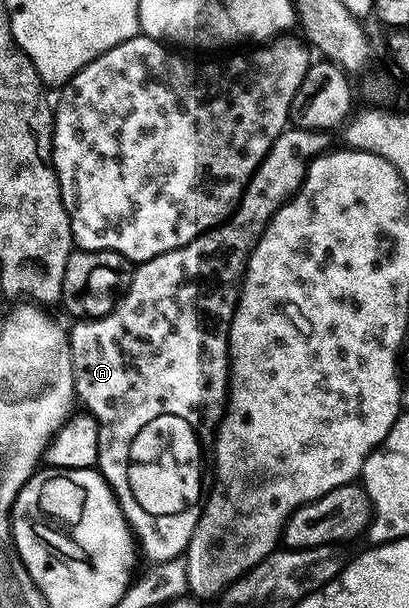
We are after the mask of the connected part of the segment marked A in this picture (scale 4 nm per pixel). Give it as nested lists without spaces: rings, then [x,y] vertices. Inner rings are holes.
[[[290,126],[275,138],[271,150],[263,158],[263,162],[255,170],[255,174],[247,182],[241,200],[233,209],[232,214],[209,232],[204,232],[199,238],[192,240],[187,246],[171,250],[167,254],[159,254],[150,260],[140,261],[136,265],[133,280],[129,289],[125,291],[116,308],[105,316],[96,318],[81,318],[72,329],[68,329],[69,345],[71,346],[71,362],[73,363],[73,390],[79,404],[86,408],[88,415],[97,422],[99,446],[97,447],[96,467],[101,477],[109,483],[113,497],[119,502],[121,513],[129,523],[129,531],[136,537],[135,544],[140,555],[149,559],[150,565],[163,564],[168,560],[178,559],[191,542],[191,534],[199,522],[201,512],[205,508],[207,499],[207,481],[211,476],[211,457],[213,441],[217,435],[217,426],[225,414],[225,405],[229,394],[229,331],[231,318],[237,309],[237,300],[241,297],[241,281],[245,279],[245,267],[253,247],[259,242],[263,230],[271,222],[271,218],[279,209],[291,199],[299,190],[303,178],[309,169],[309,163],[322,152],[330,151],[330,137],[324,132],[313,132],[310,128]]]

